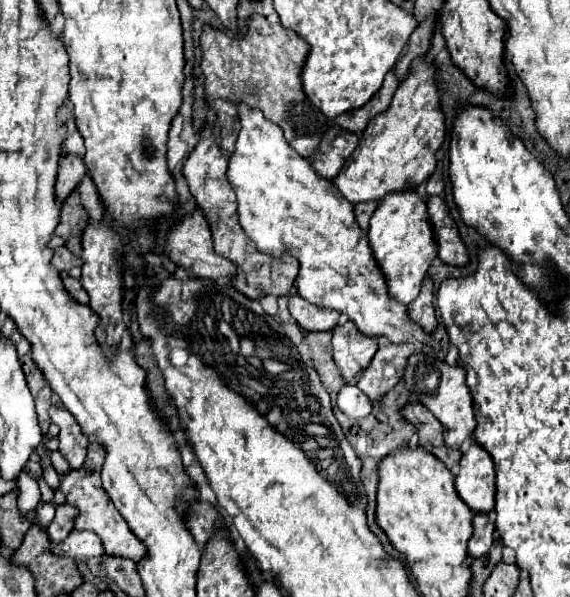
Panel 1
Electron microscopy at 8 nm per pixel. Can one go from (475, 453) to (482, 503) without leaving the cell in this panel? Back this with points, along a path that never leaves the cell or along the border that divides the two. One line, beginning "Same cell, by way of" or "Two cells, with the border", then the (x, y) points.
Same cell, by way of (469, 474), (470, 497)

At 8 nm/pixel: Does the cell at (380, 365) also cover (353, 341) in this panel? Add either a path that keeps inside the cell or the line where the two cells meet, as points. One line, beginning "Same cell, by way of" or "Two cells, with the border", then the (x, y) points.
Two cells, with the border (356, 385), (362, 373), (371, 363), (373, 356), (377, 353), (378, 342), (376, 340)

